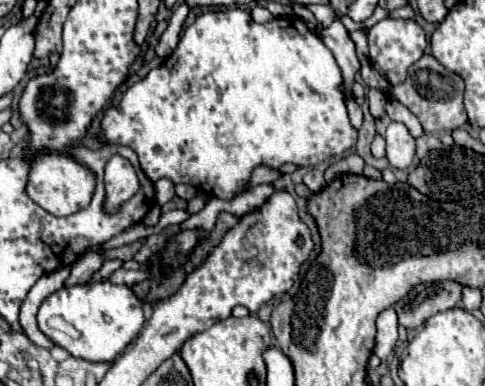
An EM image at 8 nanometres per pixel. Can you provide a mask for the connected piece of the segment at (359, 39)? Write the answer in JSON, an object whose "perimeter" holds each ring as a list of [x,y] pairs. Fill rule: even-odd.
{"perimeter":[[[361,29],[351,31],[349,37],[351,37],[351,41],[355,43],[359,61],[361,61],[361,63],[367,63],[367,35],[365,35],[365,31],[361,31]]]}

